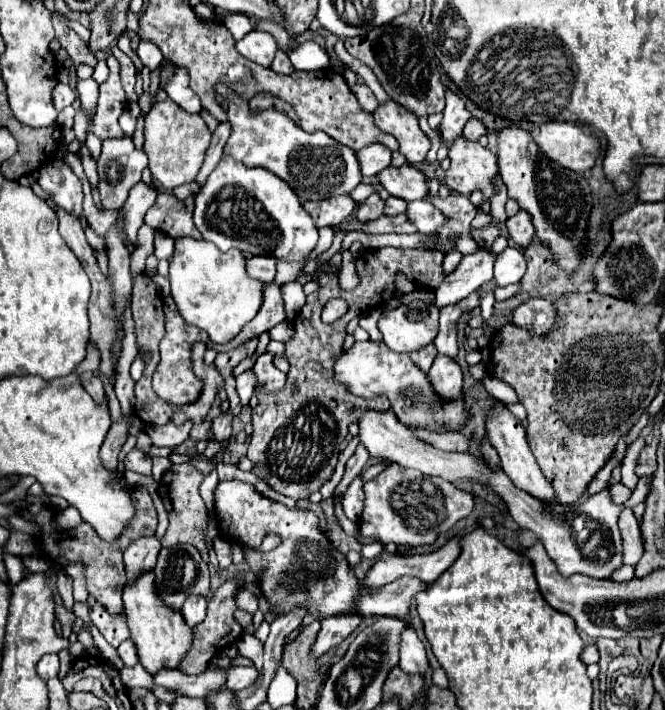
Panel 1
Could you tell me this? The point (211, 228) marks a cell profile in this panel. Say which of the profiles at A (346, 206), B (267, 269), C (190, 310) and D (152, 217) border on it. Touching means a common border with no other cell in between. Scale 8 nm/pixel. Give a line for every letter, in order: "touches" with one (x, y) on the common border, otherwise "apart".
A: touches (310, 216)
B: touches (263, 255)
C: touches (227, 250)
D: touches (193, 219)

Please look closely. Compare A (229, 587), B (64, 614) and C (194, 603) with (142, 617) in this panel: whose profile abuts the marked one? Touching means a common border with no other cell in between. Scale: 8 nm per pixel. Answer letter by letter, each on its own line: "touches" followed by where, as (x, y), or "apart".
A: touches (188, 651)
B: apart
C: touches (184, 621)

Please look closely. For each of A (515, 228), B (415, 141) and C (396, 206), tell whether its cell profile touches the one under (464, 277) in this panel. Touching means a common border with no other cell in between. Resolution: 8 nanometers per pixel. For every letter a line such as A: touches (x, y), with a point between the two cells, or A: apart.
A: apart
B: apart
C: apart

